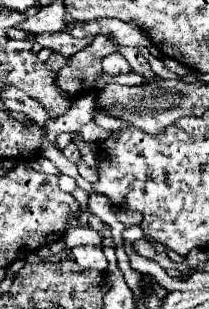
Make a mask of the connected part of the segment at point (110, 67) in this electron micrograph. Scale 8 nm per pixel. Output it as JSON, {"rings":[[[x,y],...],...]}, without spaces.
{"rings":[[[112,53],[102,59],[102,71],[108,75],[120,75],[120,73],[128,73],[130,65],[120,53]]]}

